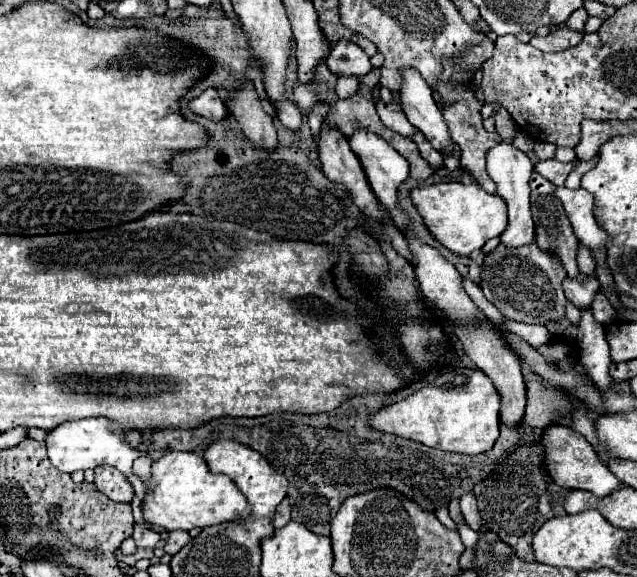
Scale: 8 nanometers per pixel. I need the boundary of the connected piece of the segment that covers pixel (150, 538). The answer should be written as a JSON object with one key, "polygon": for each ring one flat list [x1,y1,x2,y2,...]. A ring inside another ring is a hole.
{"polygon":[[138,523,134,525,134,533,132,533,134,541,138,547,154,547,160,541,160,535,156,531,148,531,144,527,140,527]]}

